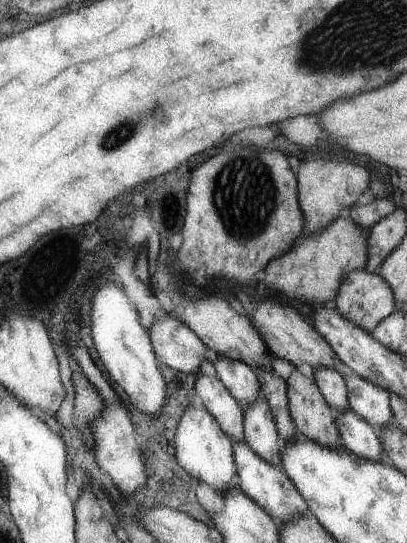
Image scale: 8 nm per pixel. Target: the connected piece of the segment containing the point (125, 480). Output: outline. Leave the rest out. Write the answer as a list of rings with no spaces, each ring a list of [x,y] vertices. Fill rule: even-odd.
[[[103,401],[103,411],[96,421],[91,423],[91,433],[95,438],[93,456],[96,464],[112,478],[112,482],[124,492],[132,494],[140,490],[147,481],[147,472],[143,465],[140,446],[134,440],[134,428],[128,420],[128,414],[122,406],[118,406],[114,412],[109,412]]]

